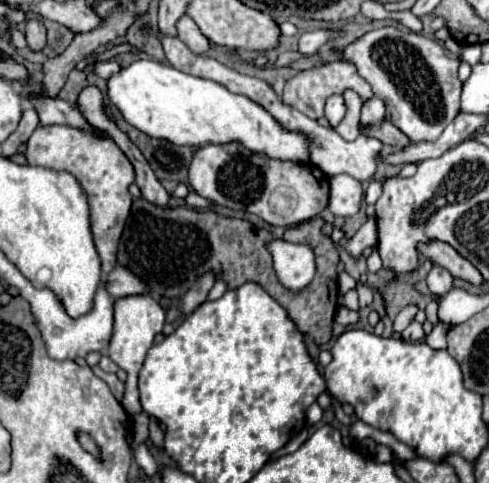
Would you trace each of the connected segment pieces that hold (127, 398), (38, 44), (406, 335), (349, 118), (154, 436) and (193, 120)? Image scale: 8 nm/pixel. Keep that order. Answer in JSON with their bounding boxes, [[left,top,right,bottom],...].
[[108,293,166,415],[26,19,46,51],[402,321,426,343],[336,89,362,141],[150,419,164,449],[108,59,312,165]]

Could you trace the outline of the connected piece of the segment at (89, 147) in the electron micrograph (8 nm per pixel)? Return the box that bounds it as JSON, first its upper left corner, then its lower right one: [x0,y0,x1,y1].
[24,125,136,275]

